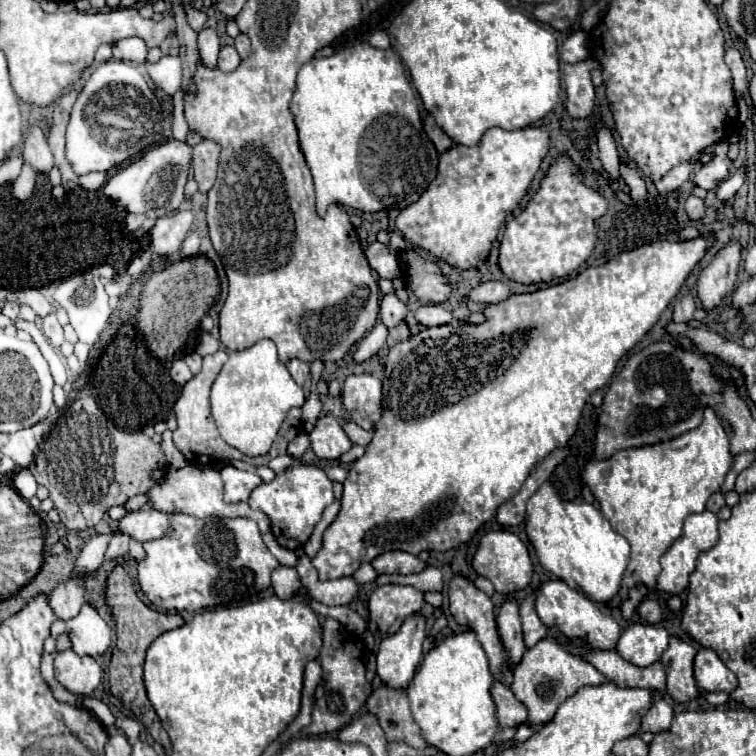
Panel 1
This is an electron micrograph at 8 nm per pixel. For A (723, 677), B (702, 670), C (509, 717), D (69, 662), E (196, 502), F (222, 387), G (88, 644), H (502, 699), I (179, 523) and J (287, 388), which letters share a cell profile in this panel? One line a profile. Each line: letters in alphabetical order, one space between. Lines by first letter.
A B
C H
D
E
F J
G
I

